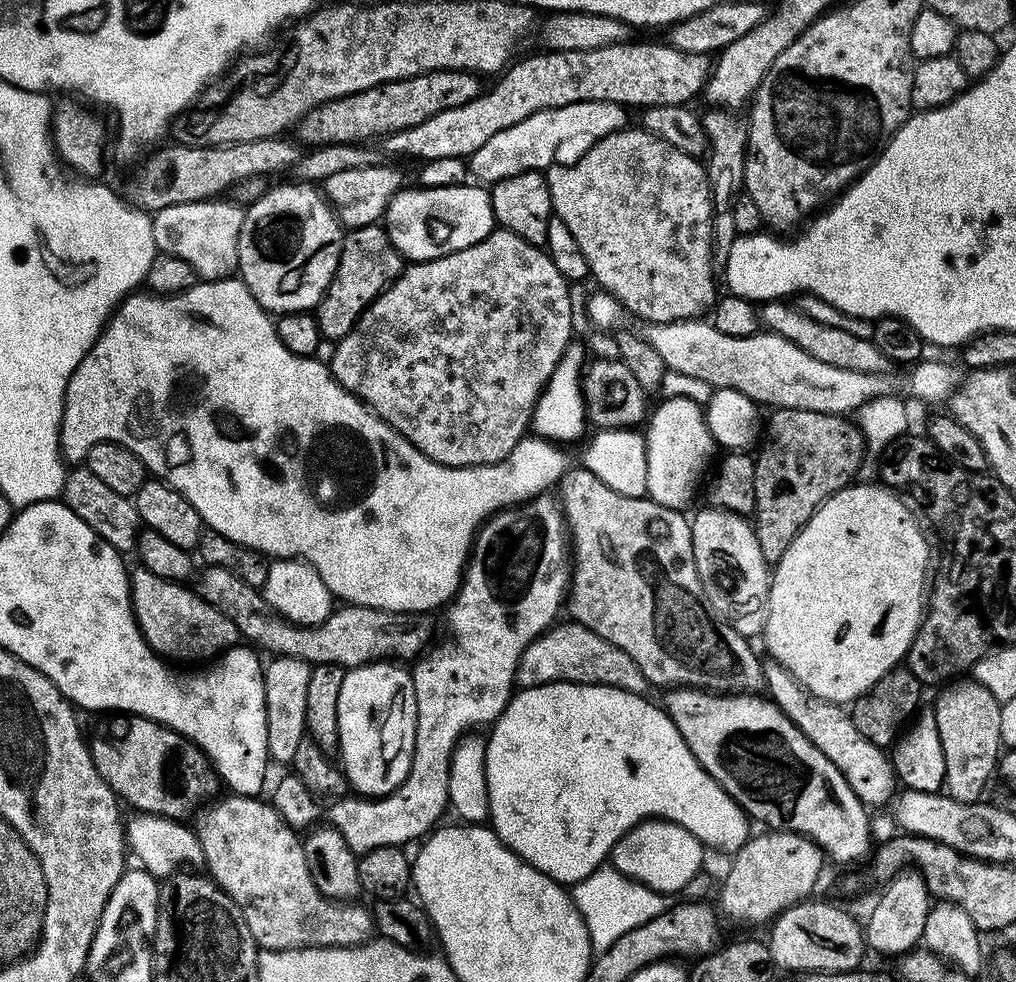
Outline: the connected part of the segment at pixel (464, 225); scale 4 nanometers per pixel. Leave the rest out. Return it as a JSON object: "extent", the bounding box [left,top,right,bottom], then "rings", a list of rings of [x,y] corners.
{"extent":[386,187,493,261],"rings":[[[405,187],[401,195],[388,203],[386,213],[388,237],[409,261],[433,260],[446,252],[466,250],[466,246],[482,242],[484,236],[493,232],[492,198],[483,187],[415,187]]]}

